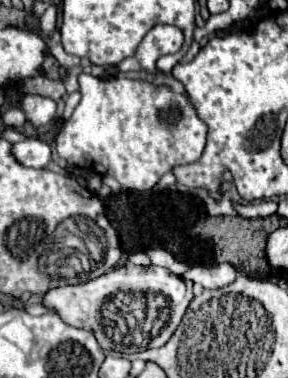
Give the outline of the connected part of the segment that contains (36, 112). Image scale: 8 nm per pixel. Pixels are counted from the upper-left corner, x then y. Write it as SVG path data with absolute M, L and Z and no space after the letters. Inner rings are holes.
M24 94L22 98L22 110L26 112L28 120L36 126L46 126L52 122L54 114L56 114L56 102L44 96L36 96L36 94Z

